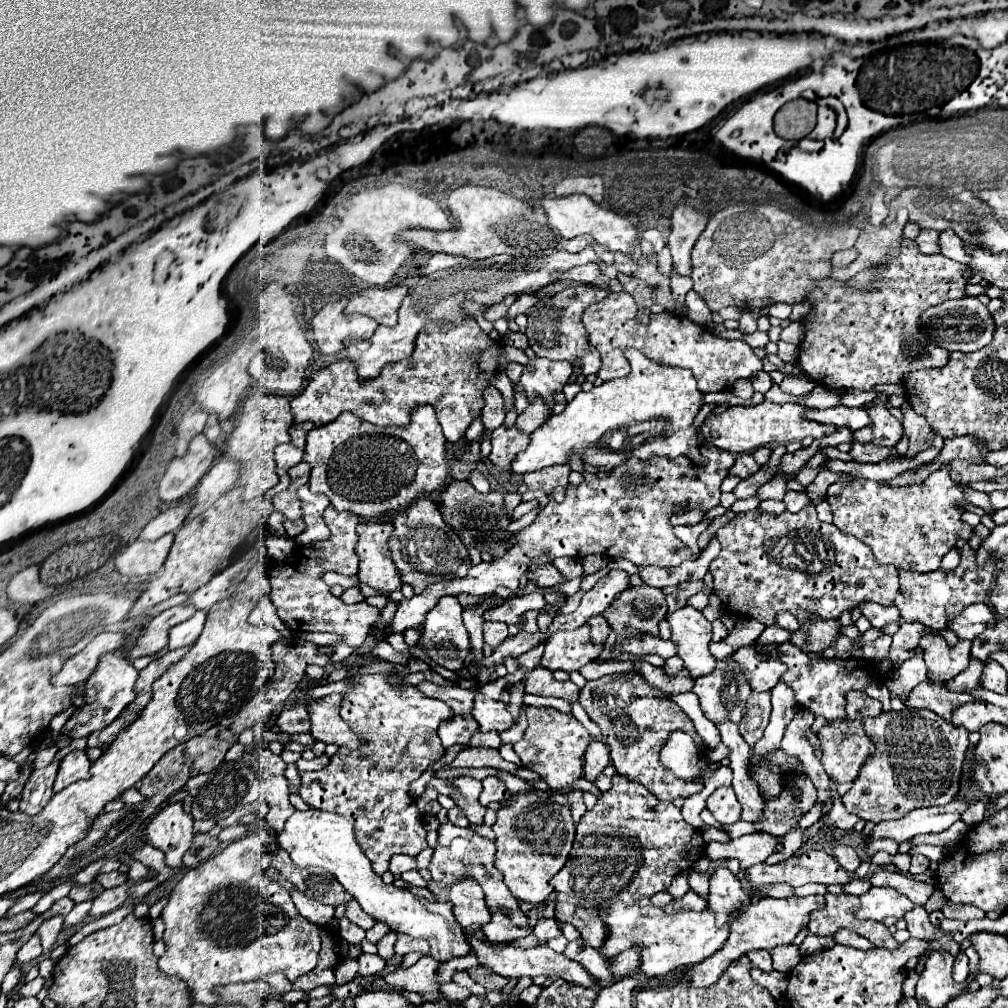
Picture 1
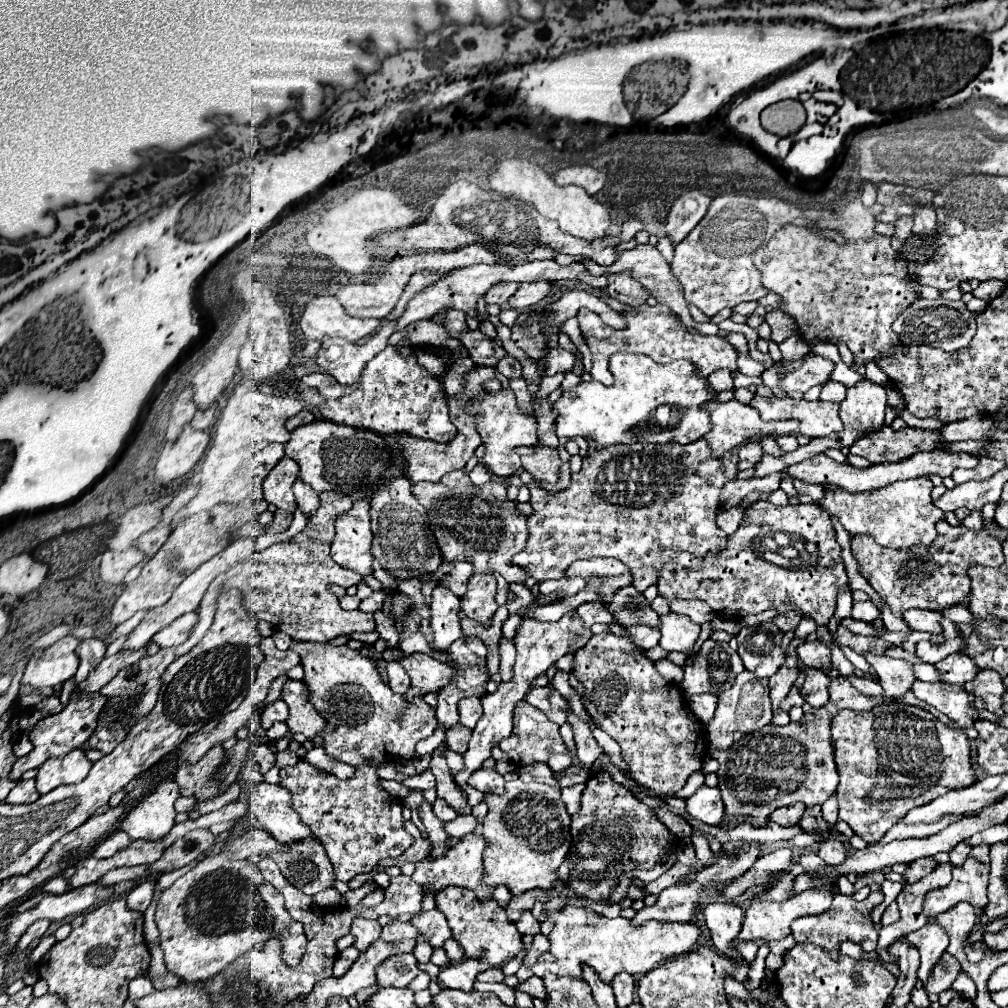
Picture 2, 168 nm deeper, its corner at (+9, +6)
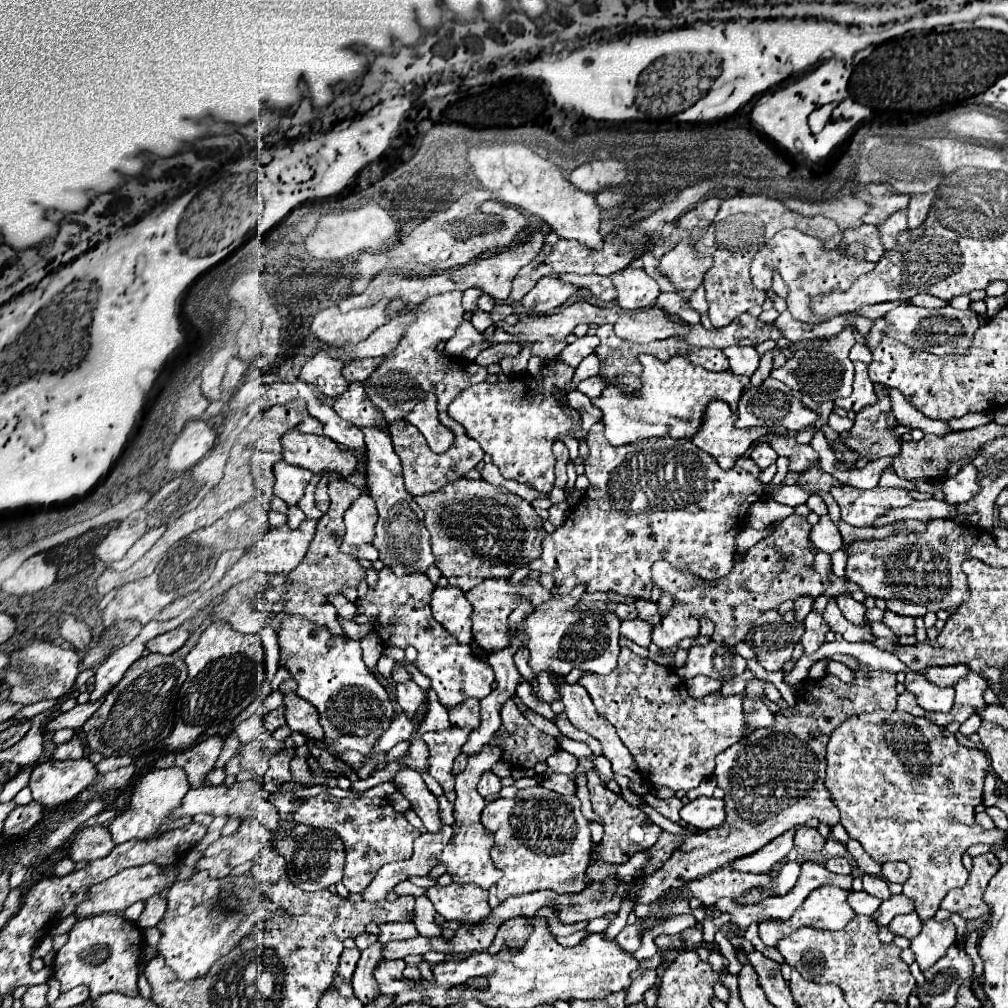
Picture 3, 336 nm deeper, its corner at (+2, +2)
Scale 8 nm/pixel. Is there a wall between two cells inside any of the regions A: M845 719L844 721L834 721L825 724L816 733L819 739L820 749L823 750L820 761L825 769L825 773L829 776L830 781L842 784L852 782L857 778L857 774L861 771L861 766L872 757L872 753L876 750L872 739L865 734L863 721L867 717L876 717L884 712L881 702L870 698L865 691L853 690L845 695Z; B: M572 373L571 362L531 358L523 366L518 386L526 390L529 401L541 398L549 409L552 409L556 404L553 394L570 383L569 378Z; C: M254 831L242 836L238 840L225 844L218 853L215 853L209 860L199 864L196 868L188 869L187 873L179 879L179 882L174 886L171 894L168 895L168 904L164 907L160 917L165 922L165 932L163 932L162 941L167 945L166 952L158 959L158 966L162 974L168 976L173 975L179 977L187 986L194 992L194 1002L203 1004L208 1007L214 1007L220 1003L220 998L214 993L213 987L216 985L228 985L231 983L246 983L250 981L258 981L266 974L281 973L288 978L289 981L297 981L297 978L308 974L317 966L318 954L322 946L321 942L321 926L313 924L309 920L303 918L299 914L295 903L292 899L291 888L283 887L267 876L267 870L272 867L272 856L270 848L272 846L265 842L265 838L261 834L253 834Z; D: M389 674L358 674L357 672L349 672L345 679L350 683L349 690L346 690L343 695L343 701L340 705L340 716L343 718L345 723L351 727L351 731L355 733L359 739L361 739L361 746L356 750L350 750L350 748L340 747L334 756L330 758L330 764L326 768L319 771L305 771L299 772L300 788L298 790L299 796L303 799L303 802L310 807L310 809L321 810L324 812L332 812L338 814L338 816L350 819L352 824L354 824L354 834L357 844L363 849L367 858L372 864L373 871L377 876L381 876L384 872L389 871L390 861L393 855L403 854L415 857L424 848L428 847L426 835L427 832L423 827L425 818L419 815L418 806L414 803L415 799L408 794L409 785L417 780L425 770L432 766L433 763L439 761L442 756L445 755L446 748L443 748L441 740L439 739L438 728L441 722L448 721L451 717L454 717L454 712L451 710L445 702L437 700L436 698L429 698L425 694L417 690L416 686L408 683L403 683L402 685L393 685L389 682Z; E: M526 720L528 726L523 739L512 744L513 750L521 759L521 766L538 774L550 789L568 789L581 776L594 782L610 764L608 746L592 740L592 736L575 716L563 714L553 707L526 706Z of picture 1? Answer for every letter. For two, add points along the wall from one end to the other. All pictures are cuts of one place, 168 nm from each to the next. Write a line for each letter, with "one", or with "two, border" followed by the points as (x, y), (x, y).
A: one
B: one
C: one
D: one
E: two, border (592, 740), (582, 756), (583, 775)

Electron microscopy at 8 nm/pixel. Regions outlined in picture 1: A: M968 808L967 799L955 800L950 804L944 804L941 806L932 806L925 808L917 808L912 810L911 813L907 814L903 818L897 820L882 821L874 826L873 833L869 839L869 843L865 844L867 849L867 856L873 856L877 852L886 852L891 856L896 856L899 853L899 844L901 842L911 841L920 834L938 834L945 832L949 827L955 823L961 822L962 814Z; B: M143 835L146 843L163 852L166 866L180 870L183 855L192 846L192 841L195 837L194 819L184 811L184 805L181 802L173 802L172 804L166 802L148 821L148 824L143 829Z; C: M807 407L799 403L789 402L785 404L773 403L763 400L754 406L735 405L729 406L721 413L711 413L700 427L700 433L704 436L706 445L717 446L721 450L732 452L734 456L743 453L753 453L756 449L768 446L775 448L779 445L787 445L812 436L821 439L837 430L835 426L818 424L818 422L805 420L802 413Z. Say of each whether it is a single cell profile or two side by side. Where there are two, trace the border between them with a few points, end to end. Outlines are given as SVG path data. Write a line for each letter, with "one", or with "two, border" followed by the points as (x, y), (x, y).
A: two, border (868, 843), (880, 838), (891, 838), (899, 843)
B: one
C: one

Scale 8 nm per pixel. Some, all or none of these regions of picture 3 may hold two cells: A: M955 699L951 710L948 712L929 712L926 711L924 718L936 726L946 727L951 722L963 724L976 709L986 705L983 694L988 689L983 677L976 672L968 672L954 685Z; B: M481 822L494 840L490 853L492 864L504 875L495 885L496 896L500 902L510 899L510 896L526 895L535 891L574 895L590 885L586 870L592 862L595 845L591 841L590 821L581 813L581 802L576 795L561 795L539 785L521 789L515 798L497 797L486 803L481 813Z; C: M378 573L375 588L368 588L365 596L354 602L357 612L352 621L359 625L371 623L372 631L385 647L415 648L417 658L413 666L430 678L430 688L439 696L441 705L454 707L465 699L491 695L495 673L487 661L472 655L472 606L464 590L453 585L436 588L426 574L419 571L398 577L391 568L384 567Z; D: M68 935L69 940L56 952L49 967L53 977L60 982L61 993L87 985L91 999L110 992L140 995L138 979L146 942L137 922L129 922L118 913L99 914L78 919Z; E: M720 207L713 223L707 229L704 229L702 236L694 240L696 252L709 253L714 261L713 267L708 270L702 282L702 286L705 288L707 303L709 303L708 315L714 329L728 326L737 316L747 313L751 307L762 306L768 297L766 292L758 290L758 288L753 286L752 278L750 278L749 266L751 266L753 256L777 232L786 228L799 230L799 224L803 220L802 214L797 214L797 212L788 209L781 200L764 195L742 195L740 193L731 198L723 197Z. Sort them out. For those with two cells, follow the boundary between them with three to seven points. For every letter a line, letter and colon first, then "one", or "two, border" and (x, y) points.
A: one
B: one
C: two, border (435, 587), (430, 593), (429, 601), (432, 617), (460, 642), (472, 645)
D: one
E: one

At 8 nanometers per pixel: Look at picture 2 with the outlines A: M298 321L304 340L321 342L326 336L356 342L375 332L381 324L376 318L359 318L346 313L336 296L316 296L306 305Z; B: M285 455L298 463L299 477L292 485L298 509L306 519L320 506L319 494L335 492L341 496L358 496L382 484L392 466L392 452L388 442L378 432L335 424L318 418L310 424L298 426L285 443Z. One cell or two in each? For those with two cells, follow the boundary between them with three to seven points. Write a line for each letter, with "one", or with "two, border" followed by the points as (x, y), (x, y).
A: one
B: two, border (298, 477), (308, 484), (318, 494)

